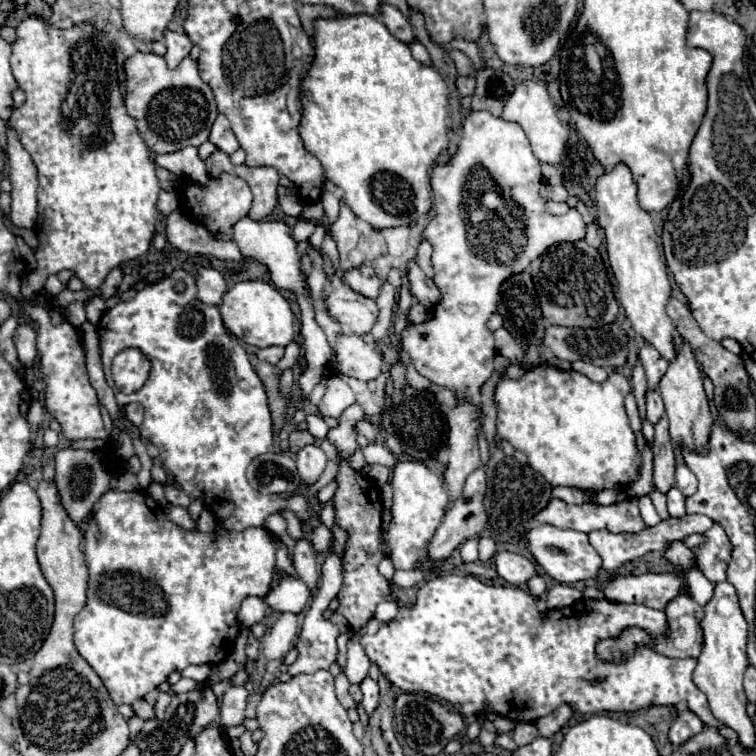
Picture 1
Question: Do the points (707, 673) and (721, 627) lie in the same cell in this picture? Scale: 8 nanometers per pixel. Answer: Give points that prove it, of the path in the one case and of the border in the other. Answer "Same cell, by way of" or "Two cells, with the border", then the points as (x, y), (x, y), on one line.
Same cell, by way of (720, 656)

